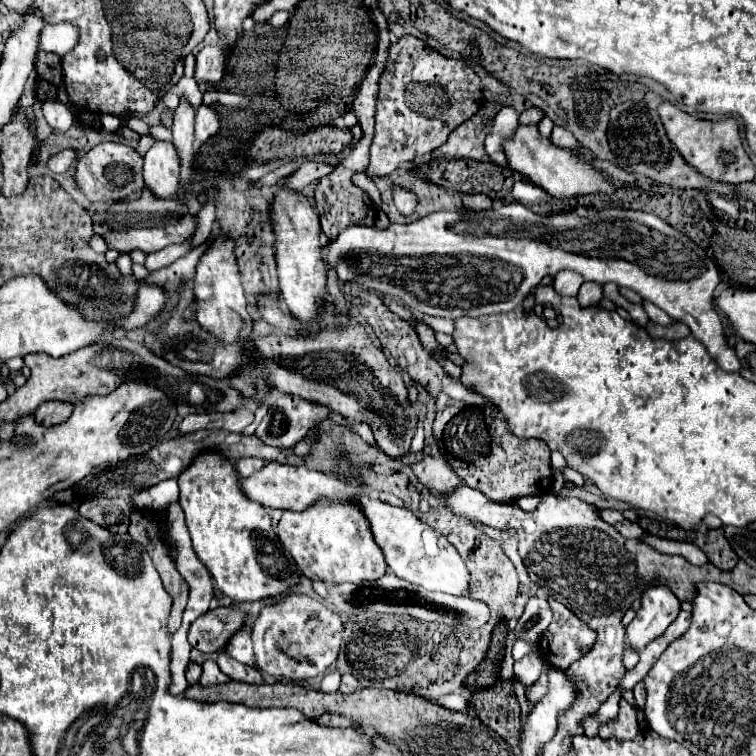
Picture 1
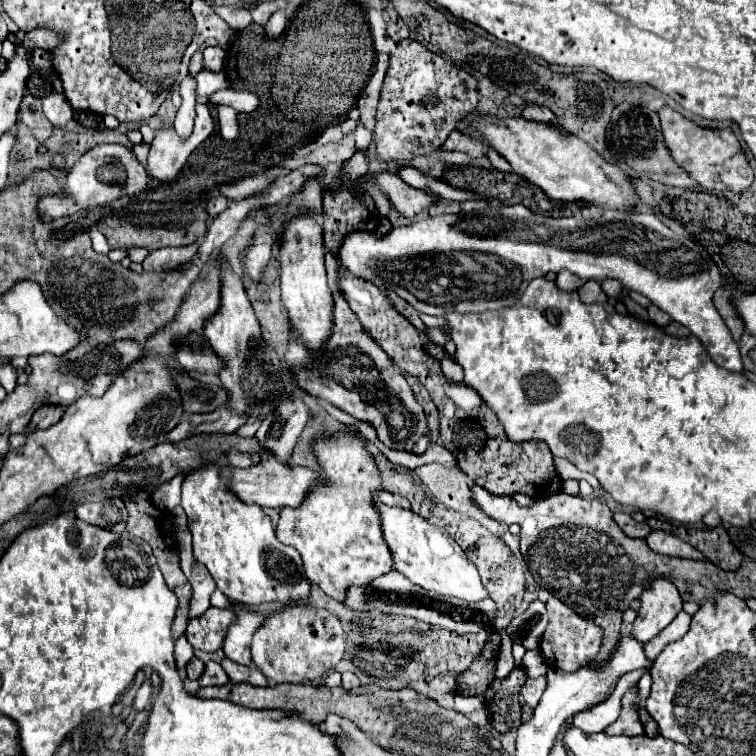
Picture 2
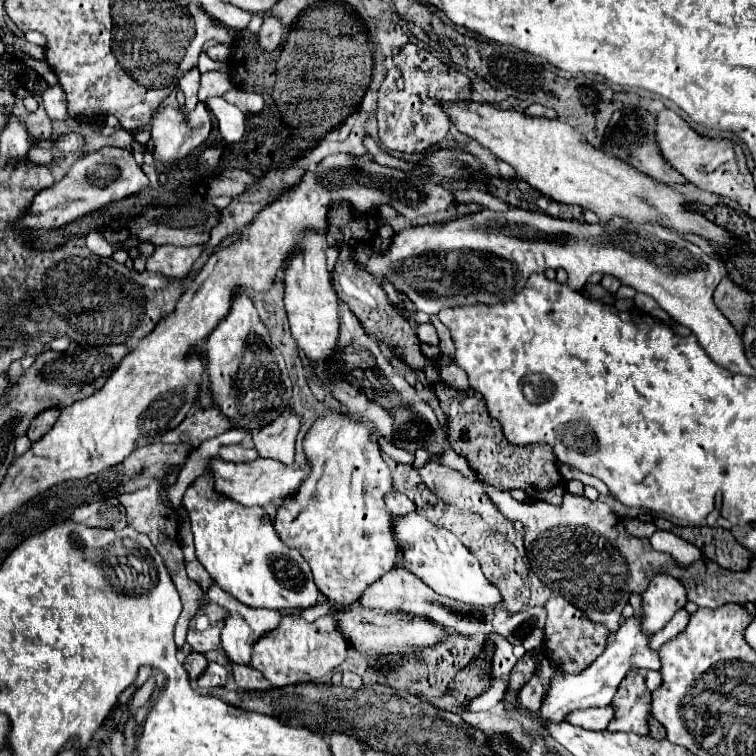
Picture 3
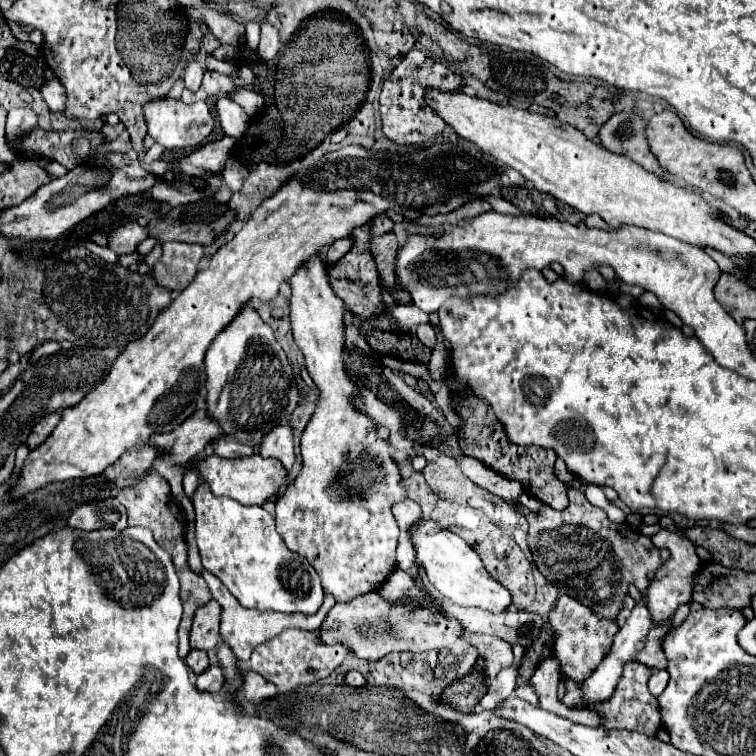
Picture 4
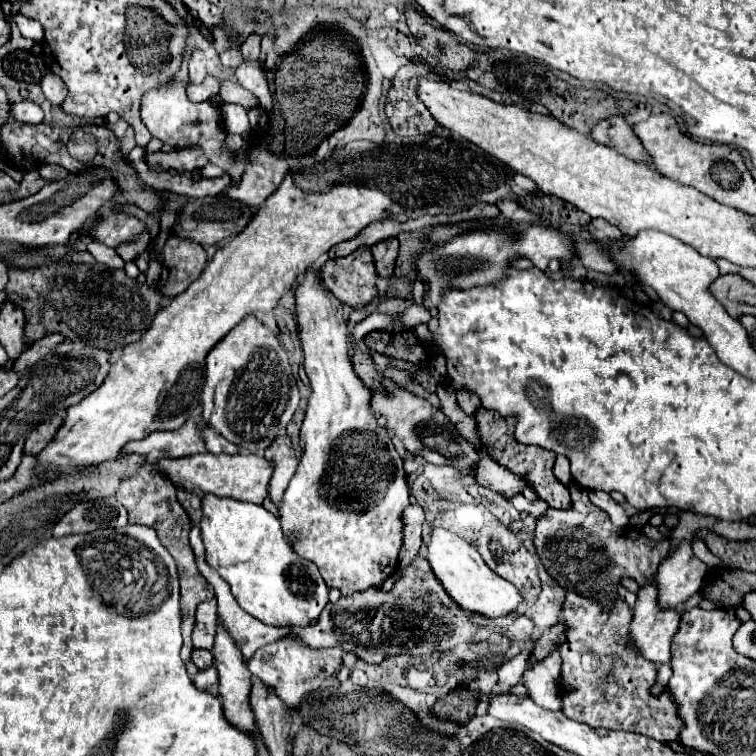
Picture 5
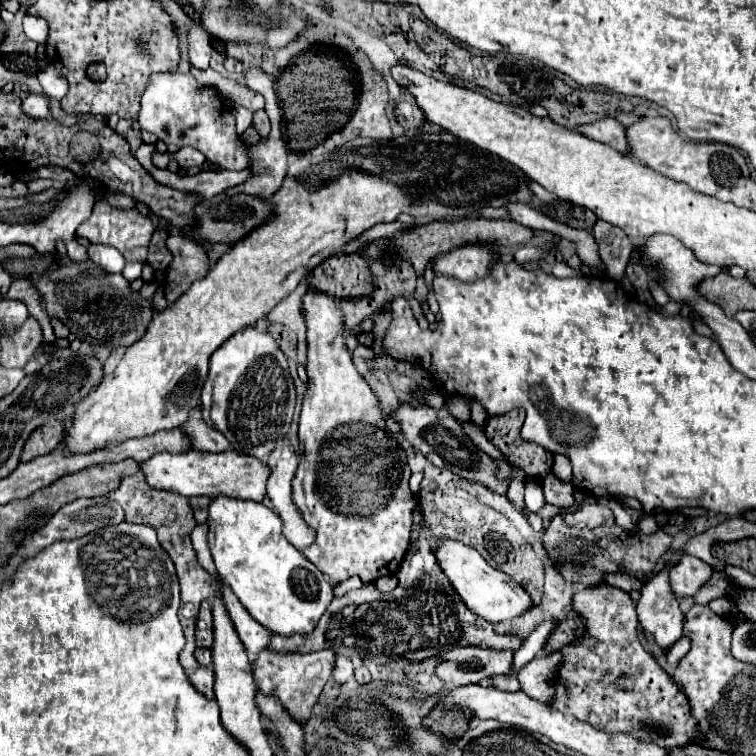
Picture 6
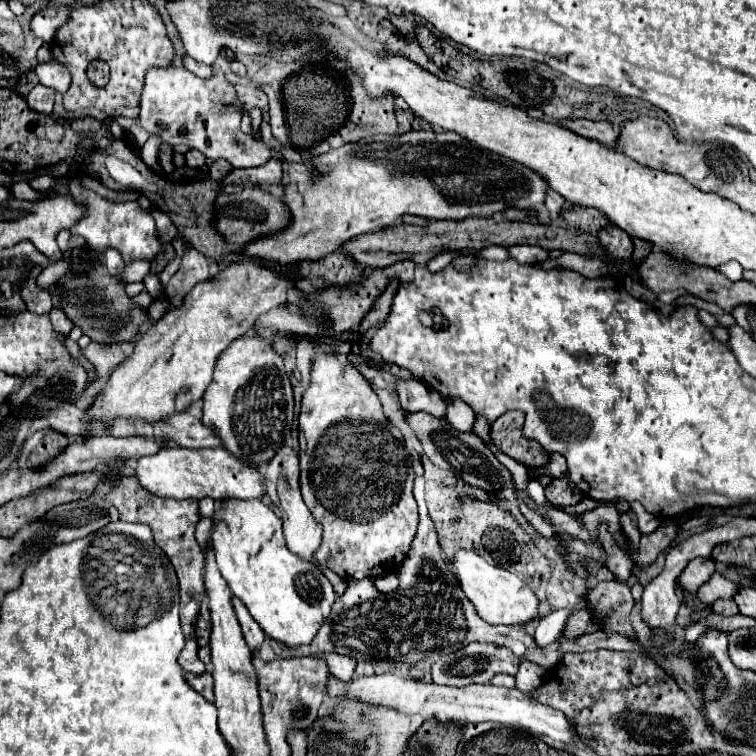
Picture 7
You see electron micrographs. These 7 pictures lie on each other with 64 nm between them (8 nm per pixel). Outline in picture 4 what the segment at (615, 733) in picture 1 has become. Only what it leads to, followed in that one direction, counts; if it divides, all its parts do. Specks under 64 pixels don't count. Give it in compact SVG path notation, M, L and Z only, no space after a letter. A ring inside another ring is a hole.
M628 664L624 668L624 676L620 678L620 690L612 694L612 700L606 700L604 704L592 704L588 708L598 710L604 716L604 728L626 728L626 730L638 730L642 734L654 736L660 724L660 714L656 712L656 698L648 690L648 678L652 674L652 668L644 668L644 664Z

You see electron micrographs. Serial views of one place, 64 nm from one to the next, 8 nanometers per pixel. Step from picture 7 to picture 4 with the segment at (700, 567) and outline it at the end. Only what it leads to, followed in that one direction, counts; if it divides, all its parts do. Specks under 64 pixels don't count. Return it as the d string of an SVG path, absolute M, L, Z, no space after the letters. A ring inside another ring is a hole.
M660 530L660 532L656 532L652 536L652 542L654 542L656 548L670 550L668 564L664 564L664 568L660 568L660 572L656 572L654 580L650 582L650 586L646 590L646 606L650 610L650 618L652 618L654 624L662 624L662 622L672 618L672 614L676 612L678 606L690 602L690 596L692 596L692 576L696 576L696 568L700 568L700 558L696 554L696 546L688 538L678 536L674 532Z

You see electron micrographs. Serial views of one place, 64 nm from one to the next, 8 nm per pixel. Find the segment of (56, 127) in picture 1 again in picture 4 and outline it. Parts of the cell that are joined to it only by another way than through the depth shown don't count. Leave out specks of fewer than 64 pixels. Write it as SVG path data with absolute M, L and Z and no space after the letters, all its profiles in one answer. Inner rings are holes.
M56 78L46 82L40 92L42 92L50 112L56 112L56 114L64 112L64 108L66 108L66 92L64 92L64 86Z

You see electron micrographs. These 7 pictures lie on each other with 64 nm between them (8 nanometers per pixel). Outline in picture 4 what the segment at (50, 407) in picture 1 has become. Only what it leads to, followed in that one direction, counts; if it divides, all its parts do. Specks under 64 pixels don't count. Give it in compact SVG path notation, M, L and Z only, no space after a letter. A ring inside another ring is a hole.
M52 412L52 414L48 414L48 416L44 416L34 428L32 428L32 432L28 434L28 448L32 450L32 448L36 448L40 442L44 442L48 436L50 436L50 432L56 428L56 424L60 422L60 414L58 412Z

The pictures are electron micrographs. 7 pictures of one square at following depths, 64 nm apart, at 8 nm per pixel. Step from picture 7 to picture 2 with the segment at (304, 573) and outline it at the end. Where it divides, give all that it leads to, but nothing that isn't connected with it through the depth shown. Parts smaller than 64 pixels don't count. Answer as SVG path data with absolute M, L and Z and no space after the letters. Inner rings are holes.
M200 466L182 482L182 508L194 538L196 560L208 568L218 590L234 602L280 602L282 606L302 602L310 592L310 582L304 576L300 554L280 544L264 510L242 502L228 488L228 480L228 466Z

